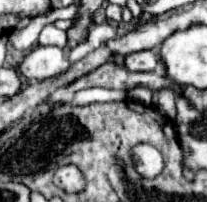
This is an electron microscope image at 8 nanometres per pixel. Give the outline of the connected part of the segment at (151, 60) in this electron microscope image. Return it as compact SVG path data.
M156 51L130 53L130 55L126 55L122 67L126 71L154 71L158 67L158 55L156 55Z

